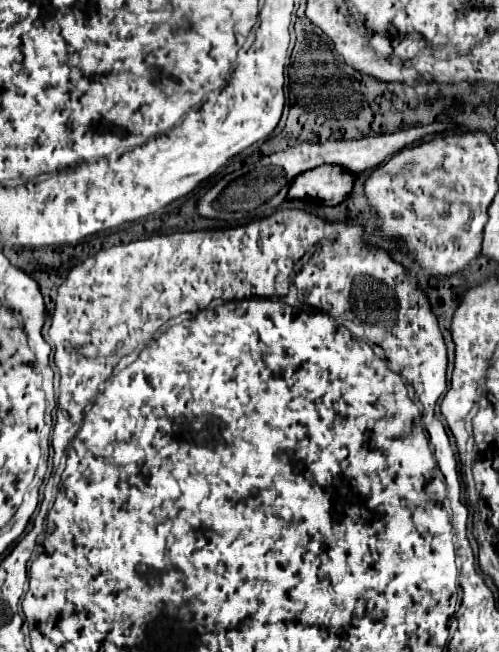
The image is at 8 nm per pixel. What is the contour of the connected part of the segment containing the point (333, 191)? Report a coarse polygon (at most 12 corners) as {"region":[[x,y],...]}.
{"region":[[324,165],[292,181],[288,201],[318,199],[338,205],[352,189],[354,175]]}

